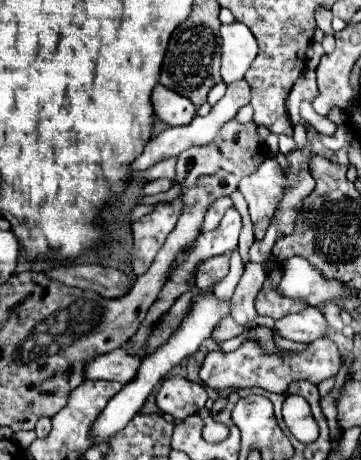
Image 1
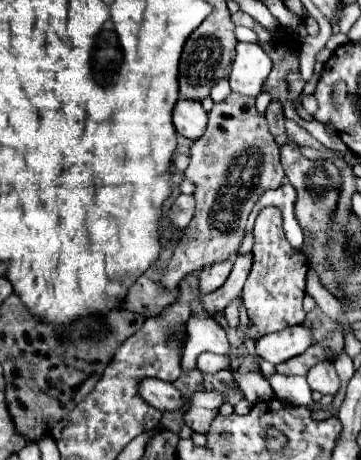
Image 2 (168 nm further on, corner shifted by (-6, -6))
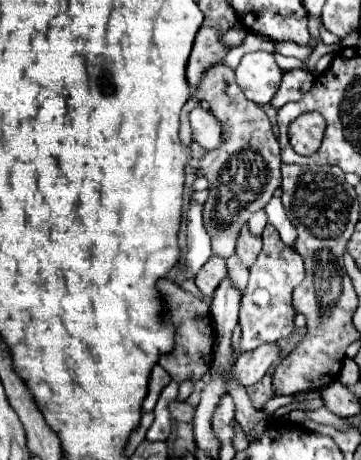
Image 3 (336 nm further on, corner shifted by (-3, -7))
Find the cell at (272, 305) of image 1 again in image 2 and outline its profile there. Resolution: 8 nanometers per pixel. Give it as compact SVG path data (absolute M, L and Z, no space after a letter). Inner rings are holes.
M264 208L260 212L254 224L254 238L254 266L242 290L242 300L250 318L250 328L246 334L252 340L304 322L306 312L302 310L302 300L306 296L306 274L310 266L302 250L292 248L284 238L280 210Z

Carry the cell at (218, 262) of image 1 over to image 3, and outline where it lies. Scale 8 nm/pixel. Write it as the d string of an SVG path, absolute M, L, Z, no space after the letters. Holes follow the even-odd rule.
M211 257L203 269L197 273L195 277L195 285L199 287L199 291L205 295L205 297L211 297L215 293L215 289L219 287L219 283L227 277L227 265L225 265L225 259L215 259Z

